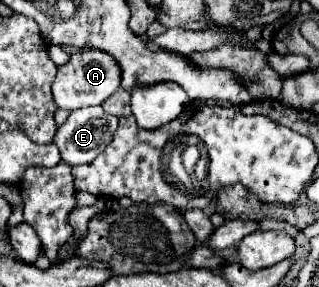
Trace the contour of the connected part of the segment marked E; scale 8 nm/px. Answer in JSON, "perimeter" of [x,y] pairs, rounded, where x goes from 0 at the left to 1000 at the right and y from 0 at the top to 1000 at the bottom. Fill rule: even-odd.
{"perimeter":[[[317,369],[248,376],[179,453],[172,502],[216,578],[279,571],[354,488],[361,453],[367,411],[323,390]]]}

